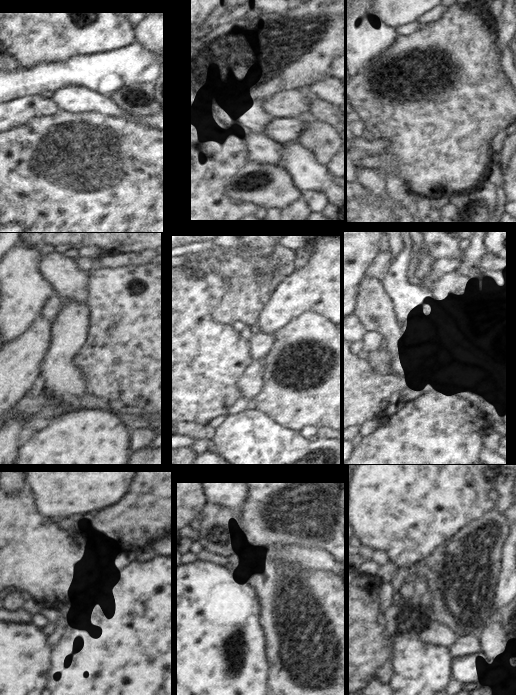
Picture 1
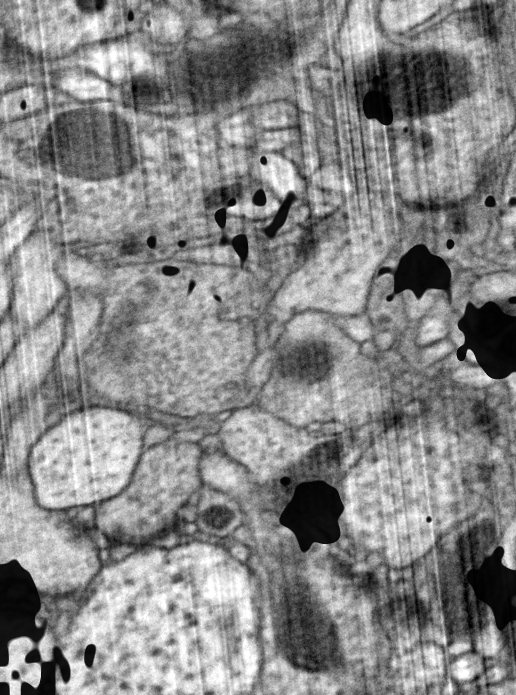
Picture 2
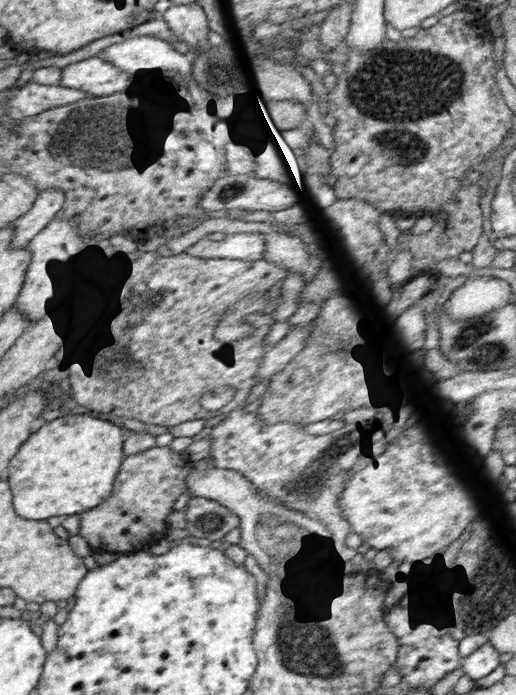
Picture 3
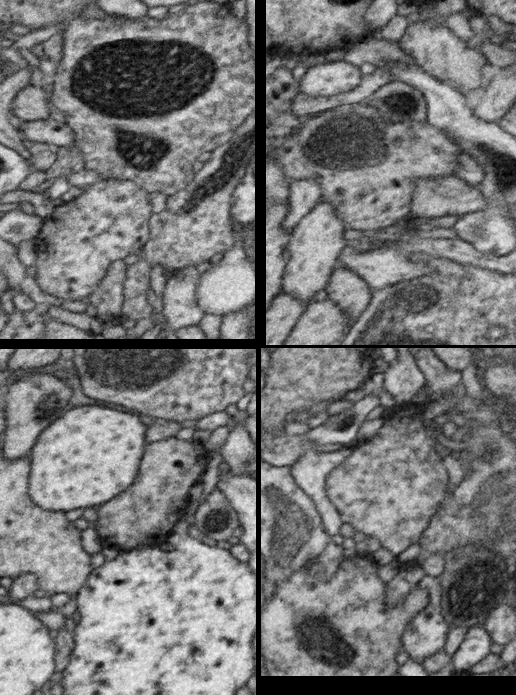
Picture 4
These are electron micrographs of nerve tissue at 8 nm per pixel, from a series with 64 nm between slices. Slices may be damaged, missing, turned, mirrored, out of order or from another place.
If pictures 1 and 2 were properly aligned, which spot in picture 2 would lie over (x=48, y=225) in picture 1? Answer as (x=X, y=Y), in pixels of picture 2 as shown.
(x=57, y=213)

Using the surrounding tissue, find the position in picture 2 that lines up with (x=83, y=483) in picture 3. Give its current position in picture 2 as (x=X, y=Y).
(x=104, y=473)

